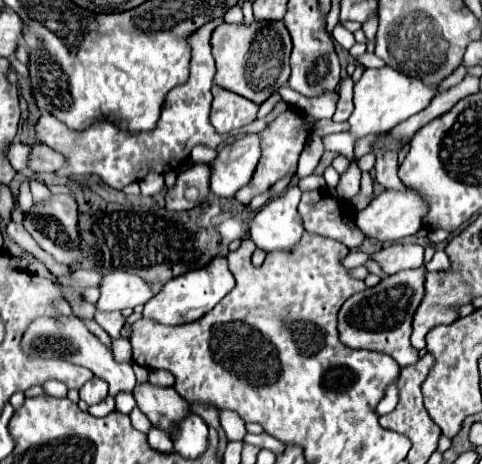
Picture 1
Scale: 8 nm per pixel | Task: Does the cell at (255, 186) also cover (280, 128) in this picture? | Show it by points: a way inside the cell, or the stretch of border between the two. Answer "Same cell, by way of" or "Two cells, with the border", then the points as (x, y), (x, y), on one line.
Same cell, by way of (273, 155)

